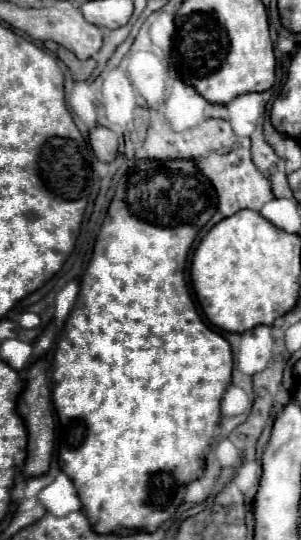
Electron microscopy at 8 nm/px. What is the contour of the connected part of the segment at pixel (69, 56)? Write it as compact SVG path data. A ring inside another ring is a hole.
M58 48L56 50L56 56L68 66L70 74L74 80L88 80L92 70L96 68L96 60L94 58L88 58L88 60L78 60L70 50L66 48Z

